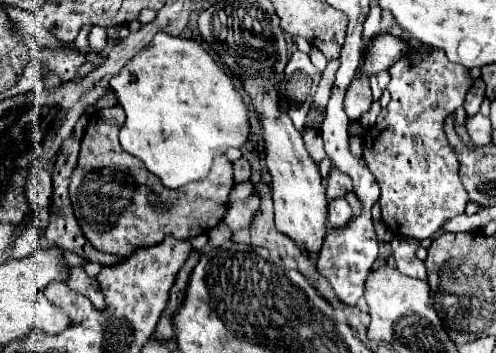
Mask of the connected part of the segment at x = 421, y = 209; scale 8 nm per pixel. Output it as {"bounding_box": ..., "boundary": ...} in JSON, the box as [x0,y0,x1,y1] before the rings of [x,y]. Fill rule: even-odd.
{"bounding_box":[363,49,473,241],"boundary":[[[431,49],[431,53],[407,51],[407,57],[401,57],[395,65],[389,67],[389,77],[391,81],[385,87],[391,93],[387,117],[377,127],[373,125],[367,129],[363,135],[363,159],[381,185],[379,205],[385,225],[395,235],[405,235],[421,241],[429,239],[447,219],[465,213],[465,205],[469,201],[463,183],[459,181],[459,159],[455,157],[445,137],[443,125],[445,119],[463,105],[473,79],[463,65],[451,63],[439,49]]]}

